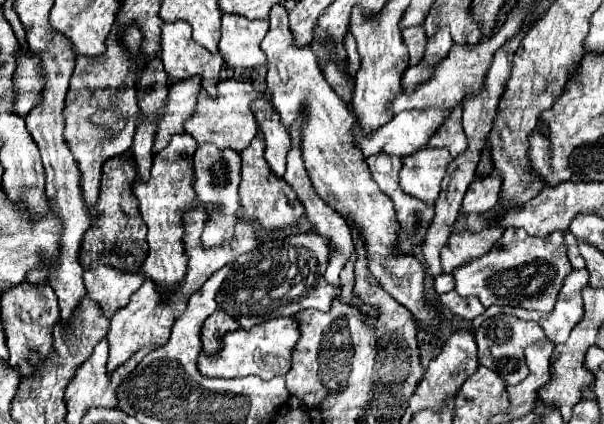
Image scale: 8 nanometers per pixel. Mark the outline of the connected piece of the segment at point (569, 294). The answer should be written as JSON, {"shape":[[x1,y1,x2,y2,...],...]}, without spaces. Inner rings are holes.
{"shape":[[580,269,580,271,572,271,562,285,562,291,558,295,556,307,550,313,540,313,540,311,528,311,528,309,516,309,516,307,498,307,492,305,488,307,478,319,474,319,474,325,478,327,484,319,496,315,496,313,510,313,514,317,520,319,528,319,528,321,536,321,540,323,540,327,544,329,546,337,554,343,564,343,570,335,570,331,574,329,574,325,578,325,578,321,584,317,584,307,582,307,582,289,588,285,588,271]]}

